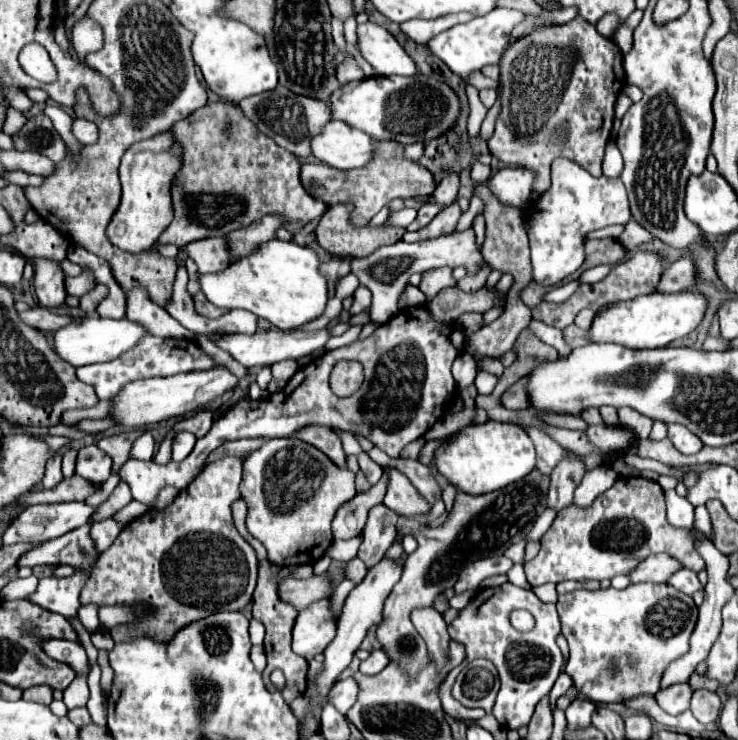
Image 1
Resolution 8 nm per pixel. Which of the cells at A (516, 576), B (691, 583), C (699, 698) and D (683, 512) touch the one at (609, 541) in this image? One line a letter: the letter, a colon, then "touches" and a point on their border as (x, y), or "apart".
A: touches (526, 576)
B: touches (690, 569)
C: apart
D: touches (669, 523)

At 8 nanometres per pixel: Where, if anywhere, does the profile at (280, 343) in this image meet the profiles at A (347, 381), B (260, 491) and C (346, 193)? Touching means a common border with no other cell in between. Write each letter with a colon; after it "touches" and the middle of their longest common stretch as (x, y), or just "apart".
A: apart
B: apart
C: apart

